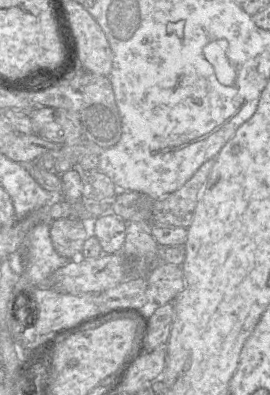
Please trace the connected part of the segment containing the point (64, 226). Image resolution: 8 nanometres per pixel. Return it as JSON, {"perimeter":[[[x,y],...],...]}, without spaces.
{"perimeter":[[[57,219],[50,224],[50,237],[56,252],[73,260],[79,257],[88,238],[80,220]]]}

